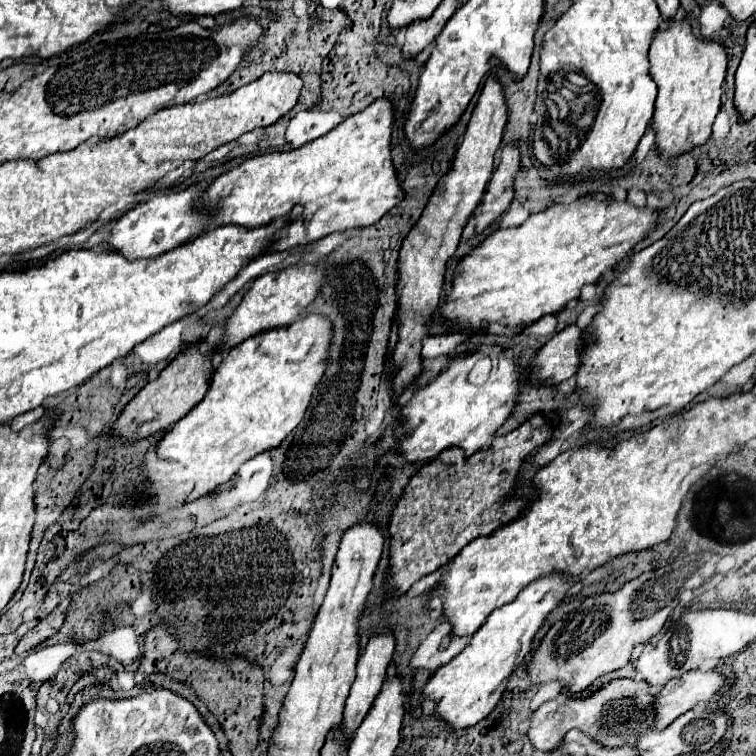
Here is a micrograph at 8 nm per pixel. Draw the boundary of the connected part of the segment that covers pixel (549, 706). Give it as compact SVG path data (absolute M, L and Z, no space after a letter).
M613 680L589 698L567 698L561 694L559 698L541 704L531 714L531 728L527 730L527 736L535 750L551 752L561 742L561 736L565 736L571 728L577 728L587 736L593 736L599 744L615 748L617 744L631 742L631 738L649 732L653 720L653 694L649 692L649 686L637 680Z

